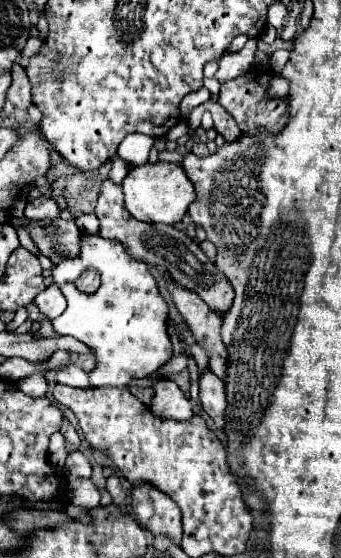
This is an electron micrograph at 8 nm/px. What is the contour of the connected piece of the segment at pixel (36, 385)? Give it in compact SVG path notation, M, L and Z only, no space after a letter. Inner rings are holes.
M33 374L25 380L19 380L17 386L25 388L25 394L29 394L29 396L45 396L45 392L47 392L47 380L43 374Z

